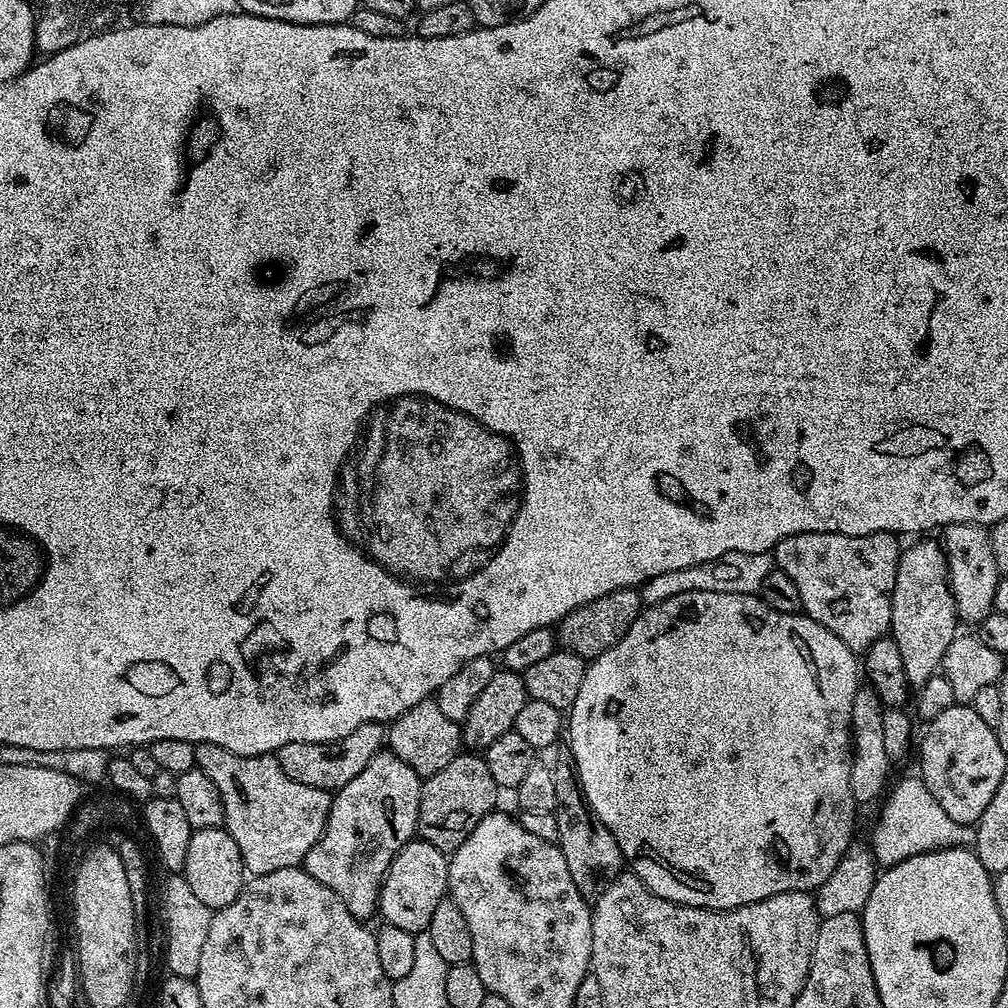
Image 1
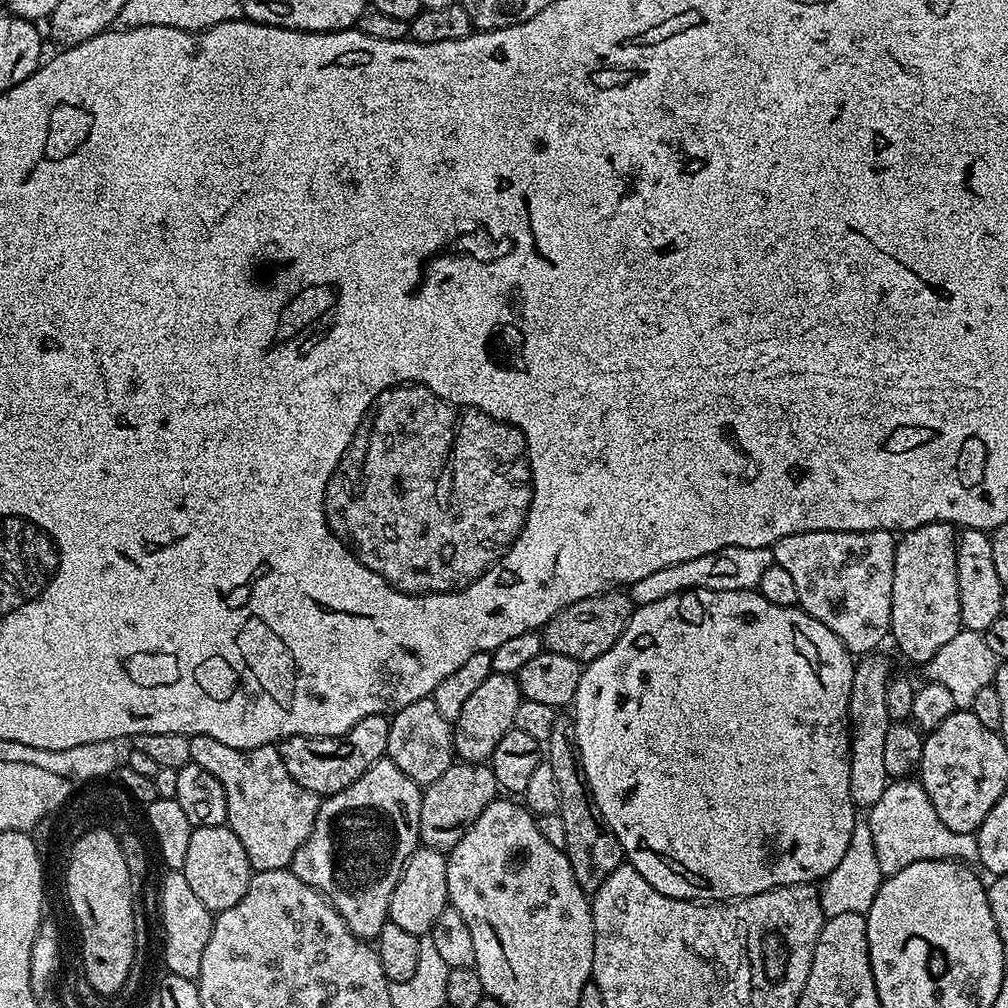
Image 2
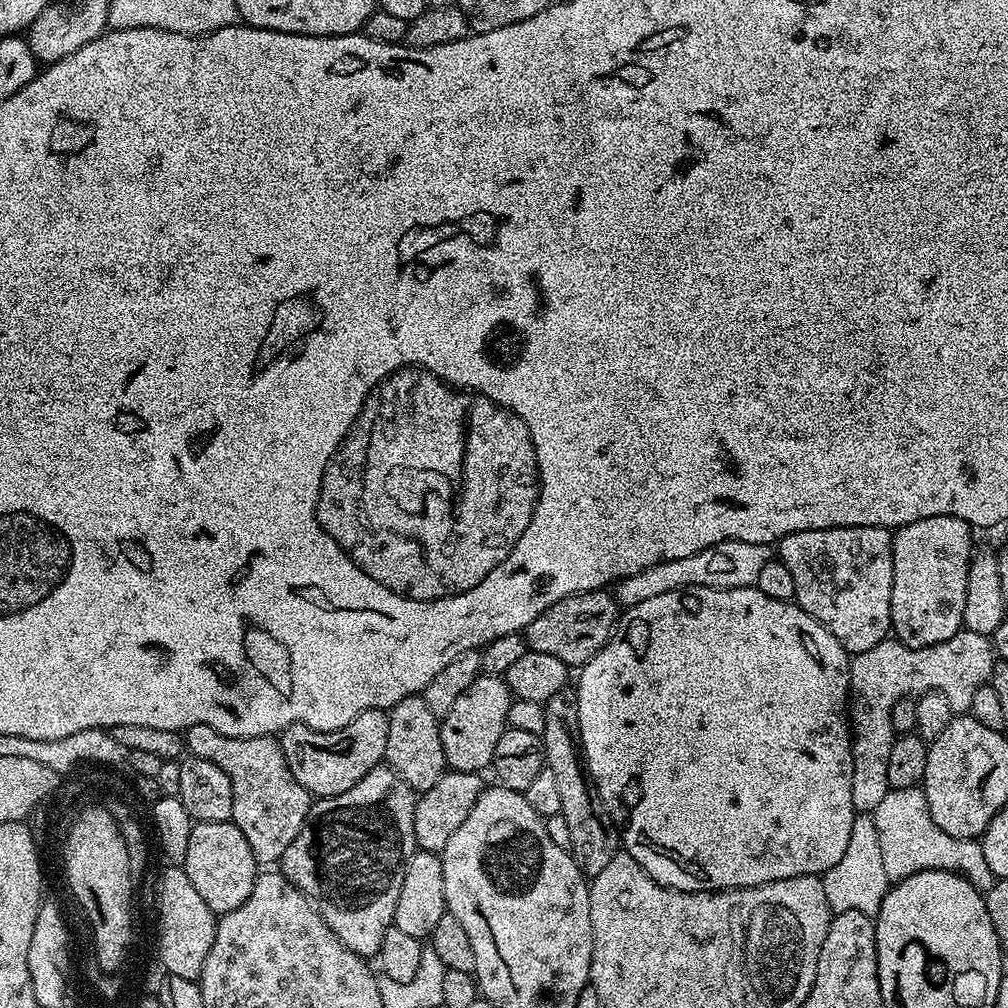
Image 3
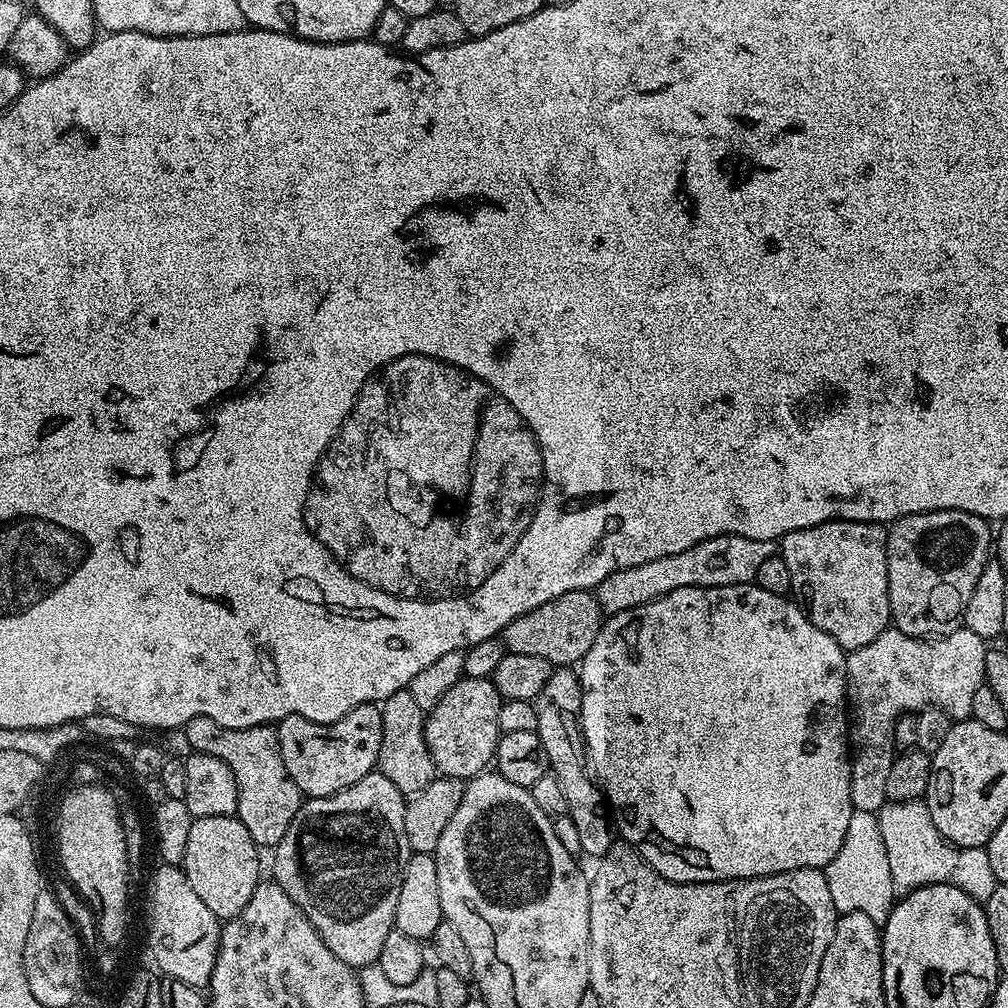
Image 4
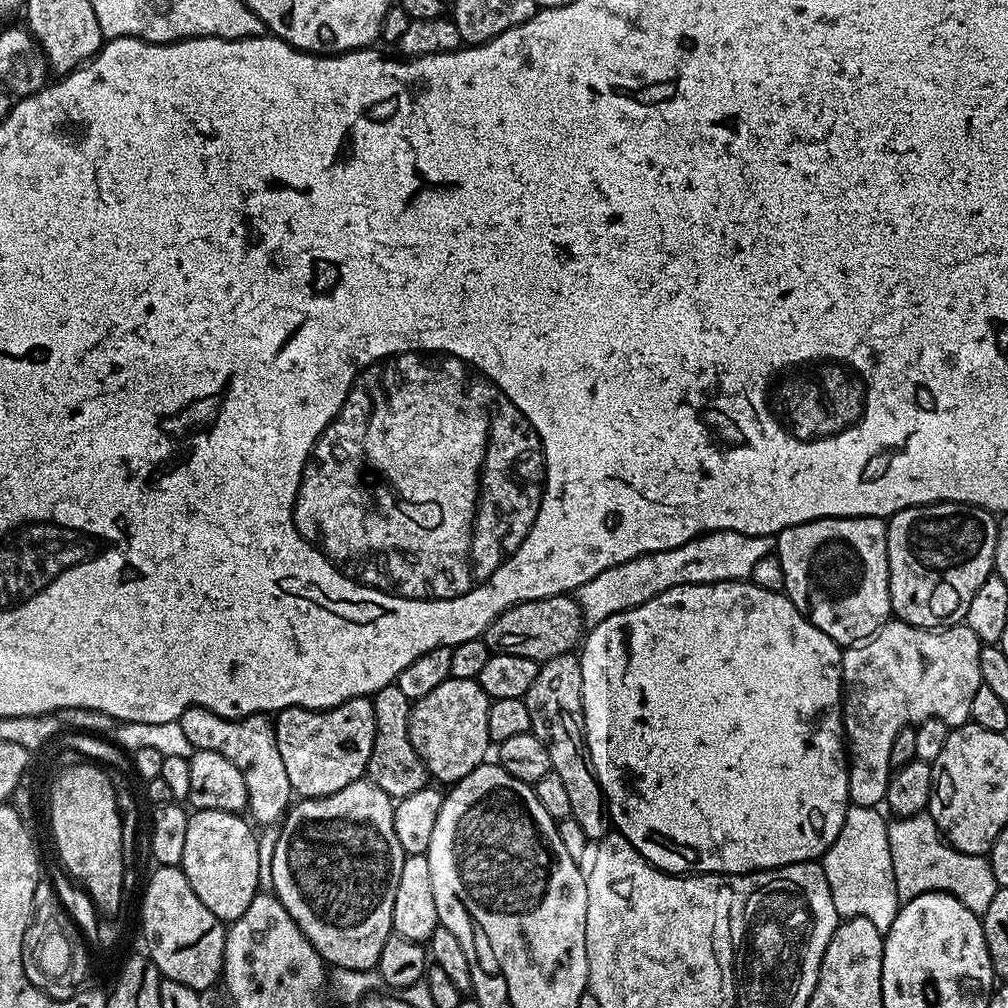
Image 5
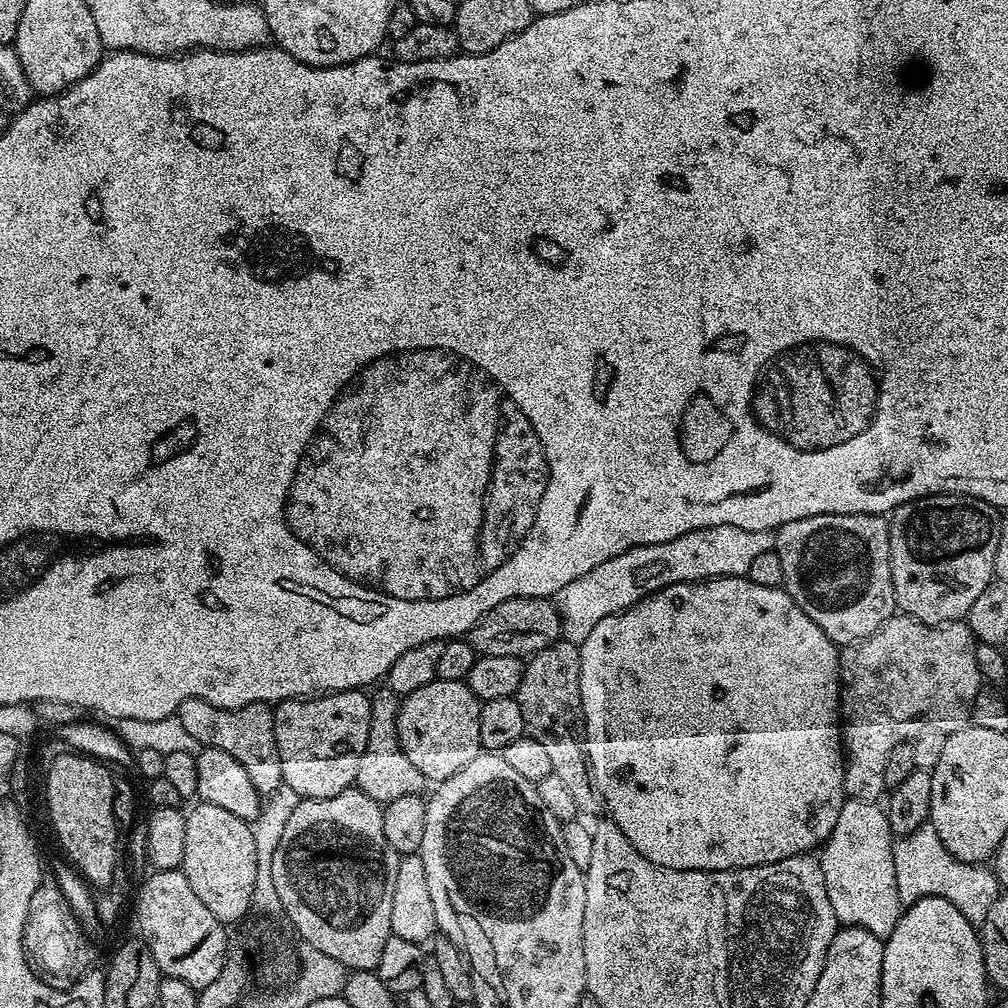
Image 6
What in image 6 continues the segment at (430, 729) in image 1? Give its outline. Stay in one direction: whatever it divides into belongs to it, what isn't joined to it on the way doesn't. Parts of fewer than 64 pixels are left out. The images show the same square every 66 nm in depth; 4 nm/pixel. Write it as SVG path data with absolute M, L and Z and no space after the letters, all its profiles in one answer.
M386 686L377 687L376 690L370 696L370 738L366 738L366 750L358 765L355 787L383 806L394 802L394 798L421 795L425 791L423 788L426 787L426 781L422 770L418 770L418 766L406 758L396 737L396 715L401 697Z

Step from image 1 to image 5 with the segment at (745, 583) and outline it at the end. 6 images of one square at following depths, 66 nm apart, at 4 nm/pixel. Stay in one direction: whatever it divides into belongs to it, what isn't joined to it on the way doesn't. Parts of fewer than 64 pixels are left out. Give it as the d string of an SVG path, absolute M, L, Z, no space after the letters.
M706 532L674 550L642 554L630 562L610 566L576 589L574 599L580 603L585 625L591 626L619 612L630 610L658 594L683 584L713 584L723 580L748 580L761 558L773 555L770 536L751 536L737 532Z

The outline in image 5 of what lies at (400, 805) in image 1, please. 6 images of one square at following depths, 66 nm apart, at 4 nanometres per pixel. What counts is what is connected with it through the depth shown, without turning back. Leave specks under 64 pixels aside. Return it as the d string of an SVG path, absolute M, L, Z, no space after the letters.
M361 778L350 782L350 786L342 786L329 796L315 798L300 798L289 807L282 823L278 828L274 854L272 855L272 882L271 891L286 906L290 918L298 922L298 930L306 934L310 946L318 950L318 954L324 959L325 965L332 968L345 968L346 970L358 970L368 972L375 969L378 958L382 954L382 946L386 946L386 938L393 935L392 919L394 918L394 894L398 894L398 878L402 874L402 862L405 852L402 850L402 842L398 842L398 834L394 834L394 810L396 805L391 796L387 796L377 784L367 778Z

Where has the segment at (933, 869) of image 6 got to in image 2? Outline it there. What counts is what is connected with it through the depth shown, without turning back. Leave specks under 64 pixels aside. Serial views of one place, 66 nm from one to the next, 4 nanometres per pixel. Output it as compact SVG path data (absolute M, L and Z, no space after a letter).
M916 778L892 780L882 798L867 809L866 823L870 826L870 834L874 834L874 850L878 854L881 877L884 878L898 874L898 870L914 862L958 860L972 866L980 858L975 835L950 830L950 826L938 818L938 810L934 810L930 794L926 794L923 784Z

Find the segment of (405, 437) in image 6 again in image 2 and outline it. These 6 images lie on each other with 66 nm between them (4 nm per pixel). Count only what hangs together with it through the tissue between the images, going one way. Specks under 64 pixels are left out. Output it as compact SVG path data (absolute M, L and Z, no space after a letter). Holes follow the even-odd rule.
M397 384L395 388L388 388L386 391L380 395L376 401L373 402L371 408L369 408L368 413L364 416L364 421L358 426L358 430L354 434L354 438L350 442L350 446L346 450L346 454L342 454L340 459L340 467L338 469L338 484L340 480L340 528L338 524L338 535L340 541L344 543L344 546L352 553L356 555L356 560L362 562L362 566L366 566L370 570L374 570L374 574L378 574L382 577L391 588L396 588L399 592L407 592L409 594L427 594L430 592L461 592L463 588L469 588L472 583L478 578L482 578L482 574L486 574L486 570L490 570L496 565L499 560L504 557L508 552L508 547L516 541L516 536L522 530L524 525L524 519L528 513L528 507L532 501L532 471L528 465L528 447L524 441L524 436L517 430L513 428L510 424L502 424L499 420L485 416L483 412L478 412L475 410L468 410L463 413L464 420L459 420L456 417L457 409L453 405L449 404L448 401L443 400L438 394L434 394L430 389L424 388L421 384ZM512 448L512 485L509 488L503 488L500 485L500 467L507 462L508 456L507 452Z

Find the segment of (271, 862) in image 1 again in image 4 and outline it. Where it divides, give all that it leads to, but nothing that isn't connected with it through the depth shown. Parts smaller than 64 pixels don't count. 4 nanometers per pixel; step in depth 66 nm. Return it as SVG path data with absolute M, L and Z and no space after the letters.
M195 716L184 724L182 730L186 734L186 742L190 742L192 752L210 754L234 770L234 778L240 787L236 815L242 826L250 830L250 838L254 838L257 846L264 850L275 849L282 834L290 830L290 822L294 822L294 814L298 814L302 803L300 787L294 778L290 778L286 762L282 762L276 728L270 724L227 728L218 726L214 718Z

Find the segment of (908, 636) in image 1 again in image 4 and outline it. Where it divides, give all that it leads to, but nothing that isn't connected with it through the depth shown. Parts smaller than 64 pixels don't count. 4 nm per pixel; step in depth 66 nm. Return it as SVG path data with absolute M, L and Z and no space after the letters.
M934 510L933 512L923 512L922 514L910 514L891 525L888 532L888 601L892 611L891 623L899 632L907 636L931 638L950 632L957 627L958 621L963 617L966 610L966 602L970 602L970 594L974 594L974 586L978 586L978 578L982 574L982 570L990 562L990 553L994 548L994 532L993 529L991 532L988 528L991 528L989 521L962 510Z

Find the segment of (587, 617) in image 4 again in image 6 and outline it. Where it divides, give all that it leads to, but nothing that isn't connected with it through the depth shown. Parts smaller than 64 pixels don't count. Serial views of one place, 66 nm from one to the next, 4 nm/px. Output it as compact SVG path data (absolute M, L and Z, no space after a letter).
M519 596L518 598L510 598L498 606L494 606L494 610L490 610L485 616L481 616L480 621L466 634L466 639L471 648L481 656L502 654L503 656L531 658L536 653L546 650L551 644L555 644L557 640L561 639L561 636L560 612L549 597Z

